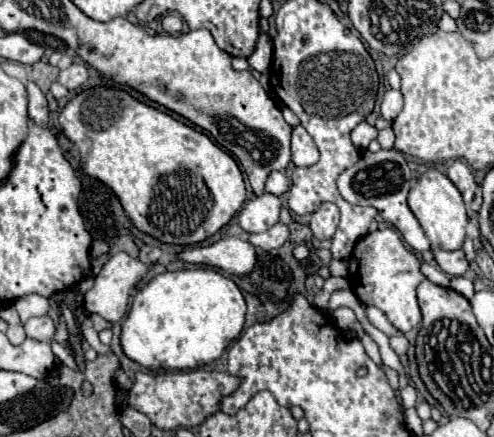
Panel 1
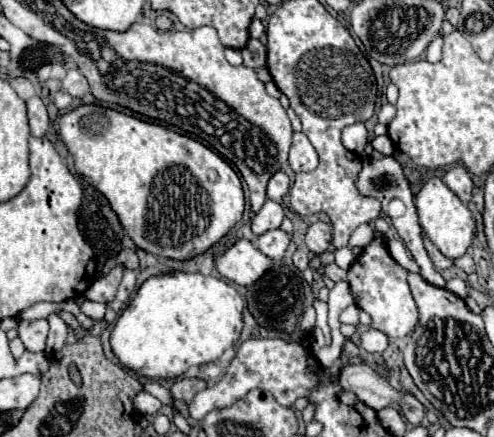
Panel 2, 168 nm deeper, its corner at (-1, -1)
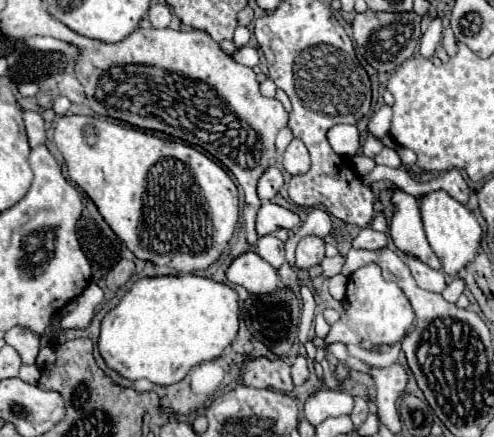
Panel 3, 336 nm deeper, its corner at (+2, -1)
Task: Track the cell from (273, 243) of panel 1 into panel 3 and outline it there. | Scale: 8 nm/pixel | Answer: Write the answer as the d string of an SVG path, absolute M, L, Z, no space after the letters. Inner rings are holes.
M264 235L264 237L260 237L258 239L258 243L256 243L256 247L254 247L254 251L264 259L264 261L268 261L272 267L280 267L286 259L284 259L284 243L278 239L278 237L274 237L274 235Z

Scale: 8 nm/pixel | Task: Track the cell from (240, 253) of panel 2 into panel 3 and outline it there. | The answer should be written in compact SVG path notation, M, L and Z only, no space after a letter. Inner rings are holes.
M246 251L238 255L228 271L226 277L230 283L242 285L246 291L262 295L262 293L274 293L278 289L278 275L276 269L266 263L260 255L254 251Z

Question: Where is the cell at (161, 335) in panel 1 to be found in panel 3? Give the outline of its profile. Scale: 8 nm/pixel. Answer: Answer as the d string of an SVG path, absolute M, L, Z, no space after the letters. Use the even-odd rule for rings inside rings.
M200 275L142 277L102 319L98 349L106 365L130 381L148 379L156 385L172 385L178 383L194 365L220 357L222 349L234 341L238 329L238 293L226 283L216 283Z

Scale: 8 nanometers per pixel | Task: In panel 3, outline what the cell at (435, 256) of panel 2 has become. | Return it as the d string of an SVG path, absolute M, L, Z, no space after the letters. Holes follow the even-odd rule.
M396 189L392 201L398 207L398 211L394 213L392 223L390 223L390 235L392 235L394 245L404 253L416 255L420 261L424 261L432 269L442 269L440 259L432 251L432 247L424 235L424 229L420 227L422 221L420 221L420 209L416 207L416 203L418 203L416 197Z

